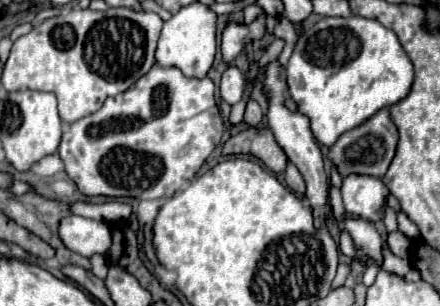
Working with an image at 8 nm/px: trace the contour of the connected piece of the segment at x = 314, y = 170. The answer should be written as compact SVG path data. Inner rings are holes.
M271 62L267 66L267 74L265 74L265 80L263 80L263 88L269 90L271 94L271 100L269 100L269 126L275 134L275 140L277 144L283 148L283 152L287 154L289 162L293 162L301 176L305 178L305 184L307 184L307 200L309 200L309 206L315 214L315 224L317 228L321 226L321 222L327 222L329 216L331 216L331 206L329 206L329 192L327 192L327 174L325 174L325 166L323 166L323 154L319 150L319 144L315 142L313 138L313 132L309 128L309 120L299 114L299 112L289 112L285 106L283 106L283 98L285 98L285 80L281 76L283 68L277 64L277 62Z

